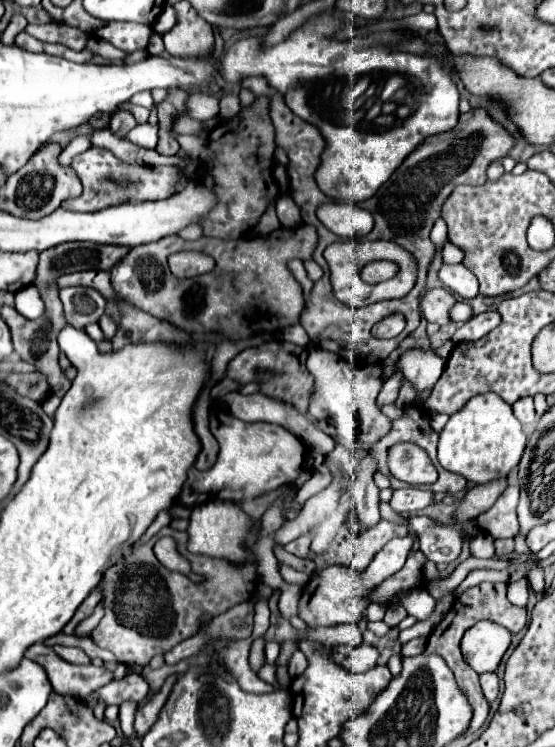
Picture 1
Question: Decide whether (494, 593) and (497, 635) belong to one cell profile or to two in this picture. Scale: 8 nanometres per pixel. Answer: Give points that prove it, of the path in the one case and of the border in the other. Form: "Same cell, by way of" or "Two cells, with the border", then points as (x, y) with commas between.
Two cells, with the border (479, 675), (466, 662), (464, 655), (461, 653), (461, 641), (466, 630), (480, 620), (492, 620), (497, 622), (497, 624), (505, 626), (513, 635)

